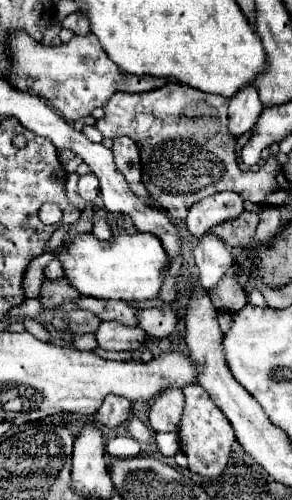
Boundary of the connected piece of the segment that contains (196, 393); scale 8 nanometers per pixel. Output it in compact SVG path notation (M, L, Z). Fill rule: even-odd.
M196 384L184 388L184 412L178 424L178 438L180 438L180 450L188 458L190 472L206 478L216 478L222 474L232 456L232 444L236 440L228 418L210 400L206 390L202 390L202 386Z

